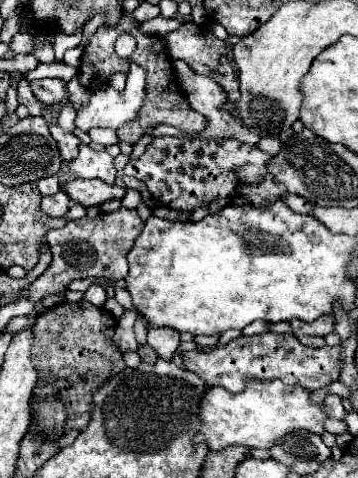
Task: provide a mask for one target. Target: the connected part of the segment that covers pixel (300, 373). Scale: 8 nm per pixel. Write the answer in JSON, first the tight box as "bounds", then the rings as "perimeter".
{"bounds":[182,334,340,392],"perimeter":[[[258,334],[240,336],[212,352],[184,352],[182,362],[210,386],[224,386],[230,392],[240,392],[246,380],[282,380],[288,386],[300,386],[308,392],[320,390],[340,376],[340,346],[310,348],[300,344],[292,334]]]}

